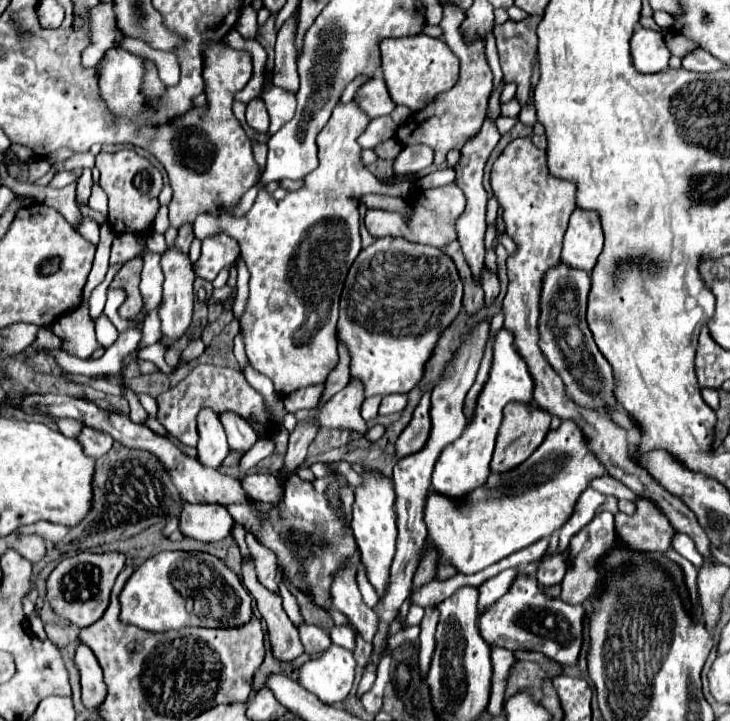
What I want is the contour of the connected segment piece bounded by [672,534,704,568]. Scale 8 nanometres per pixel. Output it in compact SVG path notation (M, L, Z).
M676 534L674 536L674 550L678 552L678 554L682 554L684 558L688 558L696 568L700 568L702 566L702 556L700 556L700 552L696 550L696 546L694 546L694 540L690 538L690 536L686 536L686 534Z

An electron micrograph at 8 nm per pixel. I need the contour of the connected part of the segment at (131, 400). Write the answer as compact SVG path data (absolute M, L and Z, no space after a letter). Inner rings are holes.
M122 384L122 390L124 390L124 398L128 400L128 404L130 404L130 418L134 420L134 422L138 422L138 424L142 424L144 420L146 420L146 410L142 408L142 404L140 404L140 400L138 400L138 396L136 396L136 392L132 392L126 384Z

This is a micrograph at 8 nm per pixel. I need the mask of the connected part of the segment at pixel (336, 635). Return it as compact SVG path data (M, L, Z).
M334 626L330 630L330 638L334 644L348 648L348 650L354 650L354 646L356 646L356 636L354 636L352 626Z

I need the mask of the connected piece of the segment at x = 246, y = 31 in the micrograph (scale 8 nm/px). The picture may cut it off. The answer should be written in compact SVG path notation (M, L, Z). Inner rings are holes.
M251 5L242 9L235 27L245 39L256 37L258 31L257 12Z

